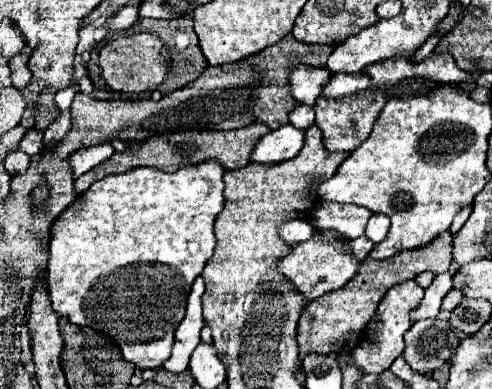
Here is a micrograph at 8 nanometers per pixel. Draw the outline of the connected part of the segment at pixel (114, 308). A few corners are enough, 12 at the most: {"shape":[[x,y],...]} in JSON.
{"shape":[[138,166],[54,220],[54,312],[170,358],[226,168]]}

